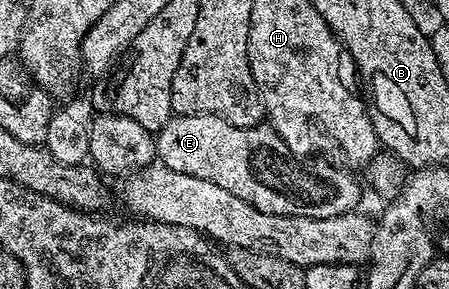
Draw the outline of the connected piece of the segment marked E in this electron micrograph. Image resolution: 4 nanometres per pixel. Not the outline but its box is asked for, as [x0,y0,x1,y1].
[155,115,360,219]

